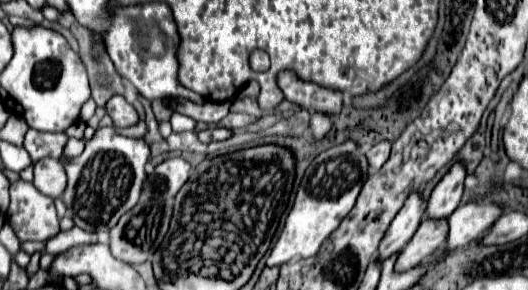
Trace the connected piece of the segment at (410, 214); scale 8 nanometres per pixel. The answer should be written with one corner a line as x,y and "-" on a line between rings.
411,193
409,199
405,201
405,205
401,207
401,211
397,213
397,217
391,221
391,225
389,225
381,245
379,245
377,257
381,257
381,261
383,261
389,255
401,251
409,243
409,239
415,235
423,215
425,215
423,195

